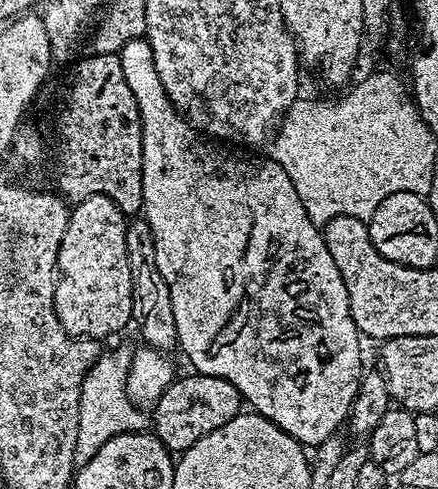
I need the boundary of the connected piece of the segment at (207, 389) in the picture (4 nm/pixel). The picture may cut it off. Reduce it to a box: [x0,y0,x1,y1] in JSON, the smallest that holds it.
[150,372,241,452]

